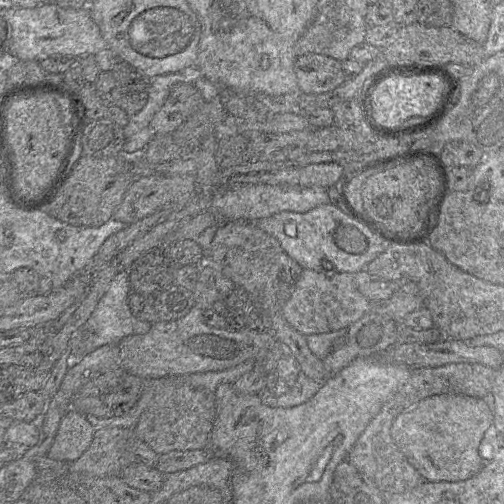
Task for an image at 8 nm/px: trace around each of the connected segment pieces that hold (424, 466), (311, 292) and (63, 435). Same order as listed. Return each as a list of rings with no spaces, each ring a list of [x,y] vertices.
[[[461,394],[434,395],[398,415],[392,423],[391,436],[423,480],[464,481],[484,466],[480,455],[482,441],[494,446],[494,413],[483,398]]]
[[[303,269],[283,307],[287,322],[305,336],[347,329],[366,315],[371,306],[371,302],[356,287],[355,274]]]
[[[70,408],[61,419],[47,456],[67,463],[75,461],[91,445],[94,433],[86,415]]]

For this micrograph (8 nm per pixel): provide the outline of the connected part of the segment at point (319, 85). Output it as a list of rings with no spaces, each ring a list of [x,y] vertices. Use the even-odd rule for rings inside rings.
[[[317,53],[298,56],[295,62],[295,74],[299,91],[307,94],[332,91],[346,80],[341,61]]]

